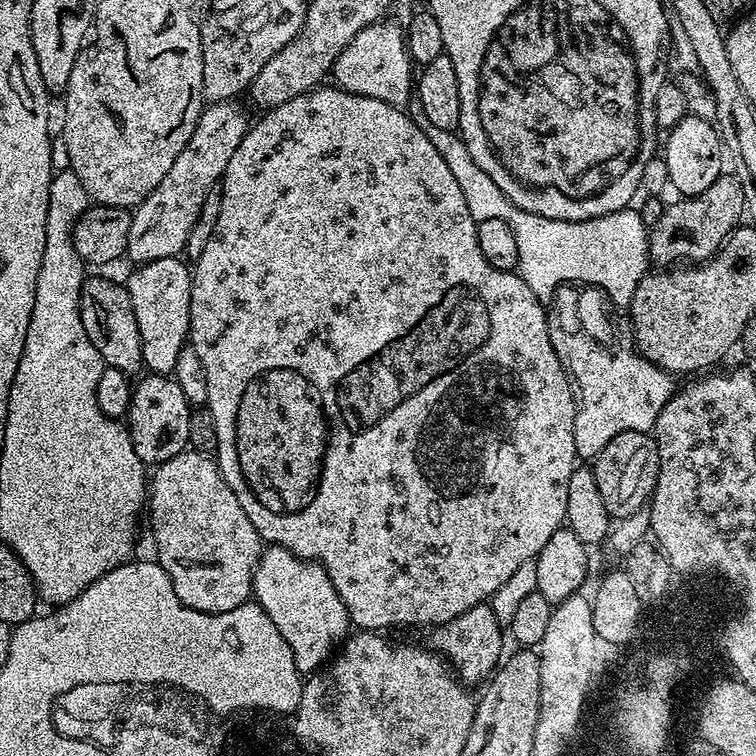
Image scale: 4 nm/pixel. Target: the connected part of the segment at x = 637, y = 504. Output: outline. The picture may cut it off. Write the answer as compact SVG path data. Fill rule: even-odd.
M623 432L610 438L610 442L606 442L606 446L594 457L591 469L598 478L598 490L602 493L602 502L606 502L609 517L617 521L628 518L651 501L652 491L656 489L656 479L660 473L660 451L655 435Z

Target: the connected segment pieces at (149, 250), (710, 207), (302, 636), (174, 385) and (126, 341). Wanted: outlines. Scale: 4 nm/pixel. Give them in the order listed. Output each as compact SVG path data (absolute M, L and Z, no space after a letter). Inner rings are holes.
M235 99L222 100L205 107L188 146L178 154L178 158L174 158L174 166L170 166L166 178L162 178L152 193L136 205L126 253L133 265L154 262L158 258L179 257L187 249L188 235L198 222L210 188L223 181L226 166L230 158L234 158L234 150L238 150L242 138L248 133L250 119L236 103Z
M721 174L700 195L676 200L665 207L662 218L649 231L649 259L662 268L679 262L705 263L712 259L746 212L740 180L732 174Z
M280 545L263 549L252 576L252 593L255 603L271 618L290 646L301 675L323 667L349 633L348 611L330 582L327 569L315 561L301 559Z
M144 374L140 378L132 390L126 427L140 461L145 466L159 466L189 447L190 405L186 394L182 394L182 386L171 375Z
M85 275L84 285L80 291L80 317L82 326L86 326L86 338L94 342L94 350L102 354L105 365L117 368L126 374L139 373L144 359L142 358L142 338L138 334L138 318L134 318L134 302L130 302L130 294L123 283L111 280L108 276Z

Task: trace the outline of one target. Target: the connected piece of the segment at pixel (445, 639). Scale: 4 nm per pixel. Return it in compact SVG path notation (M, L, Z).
M485 602L466 610L466 614L458 614L458 618L450 622L435 625L430 632L433 644L431 647L444 657L465 685L479 685L487 681L501 663L500 651L504 648L506 632L500 628L503 628L502 621L494 614L491 603Z

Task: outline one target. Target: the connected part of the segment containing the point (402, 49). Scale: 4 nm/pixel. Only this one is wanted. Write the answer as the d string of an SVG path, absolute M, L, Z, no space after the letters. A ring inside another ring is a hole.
M392 18L378 20L375 24L366 26L352 39L350 46L346 46L346 50L342 50L342 54L338 54L330 76L331 79L336 79L333 80L335 87L344 88L347 92L378 98L397 106L407 105L414 96L414 63L411 56L408 55L405 29Z

